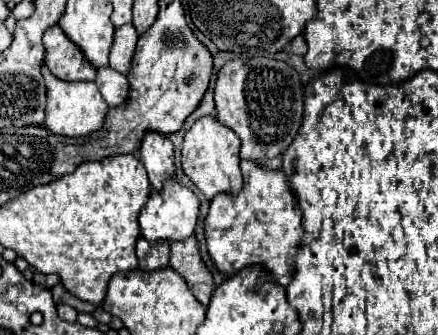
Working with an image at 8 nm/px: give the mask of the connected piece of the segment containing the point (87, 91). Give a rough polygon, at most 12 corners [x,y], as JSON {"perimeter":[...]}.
{"perimeter":[[47,68],[47,130],[87,136],[109,106],[95,82],[65,82]]}

